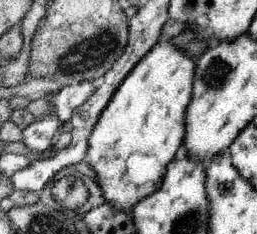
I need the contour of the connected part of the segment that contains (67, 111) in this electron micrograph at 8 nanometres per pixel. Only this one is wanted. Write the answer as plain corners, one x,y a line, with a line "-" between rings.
84,80
78,84
66,85
58,92
53,103
62,124
72,119
74,112
94,94
97,86
98,81

